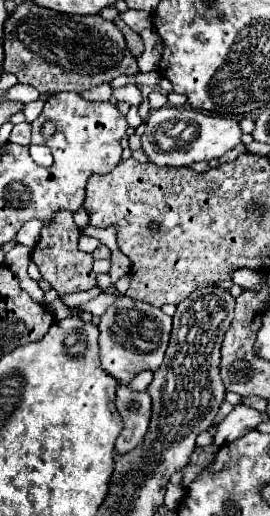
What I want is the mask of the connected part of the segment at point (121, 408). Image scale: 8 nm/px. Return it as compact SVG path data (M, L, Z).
M120 385L116 409L124 419L124 431L116 441L116 453L132 451L132 447L144 443L152 415L152 397L148 393L136 393L130 387Z

